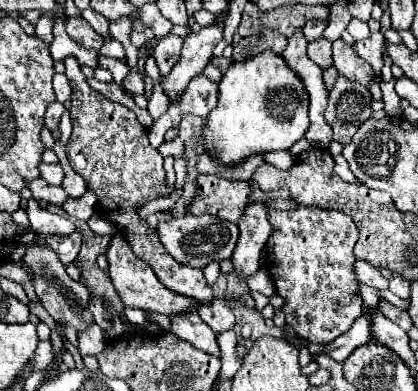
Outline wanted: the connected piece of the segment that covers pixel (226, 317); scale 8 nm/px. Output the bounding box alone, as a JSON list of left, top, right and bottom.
[199,299,235,335]

